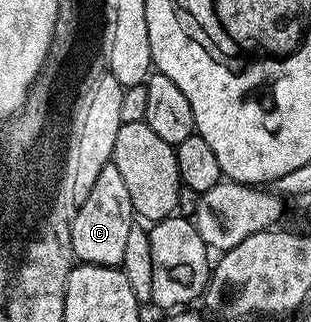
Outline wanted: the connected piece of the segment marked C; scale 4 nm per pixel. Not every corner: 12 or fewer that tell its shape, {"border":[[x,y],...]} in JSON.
{"border":[[119,168],[77,207],[74,259],[120,267],[134,224]]}

